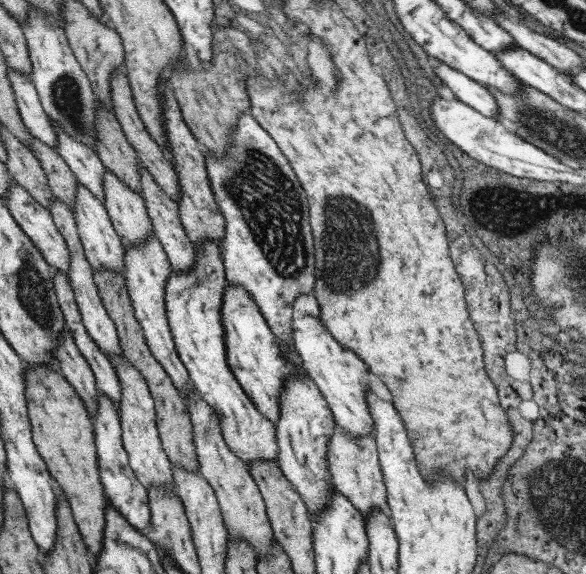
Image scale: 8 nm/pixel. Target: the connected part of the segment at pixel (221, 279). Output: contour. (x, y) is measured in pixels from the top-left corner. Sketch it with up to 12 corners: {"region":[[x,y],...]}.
{"region":[[204,240],[164,286],[192,388],[247,468],[278,465],[275,426],[235,380],[219,249]]}

